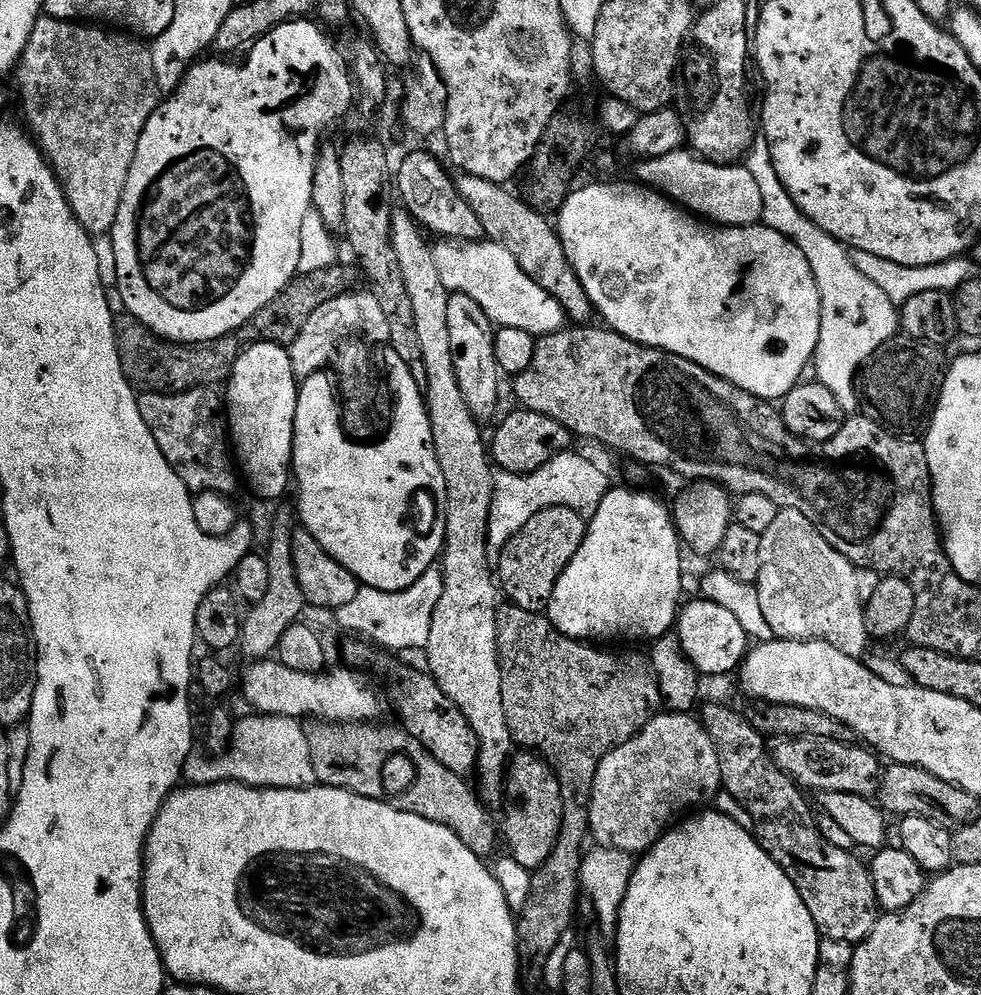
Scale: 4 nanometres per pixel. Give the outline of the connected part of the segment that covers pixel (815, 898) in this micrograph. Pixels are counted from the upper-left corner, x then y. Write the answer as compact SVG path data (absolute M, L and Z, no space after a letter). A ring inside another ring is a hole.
M706 704L699 709L698 719L714 742L723 791L744 807L747 819L752 819L750 828L756 840L794 882L821 937L853 946L867 940L881 911L869 865L863 864L855 851L838 850L826 842L816 825L817 813L804 797L807 795L776 766L769 749L764 749L765 737L750 726L743 711L735 712L728 704Z

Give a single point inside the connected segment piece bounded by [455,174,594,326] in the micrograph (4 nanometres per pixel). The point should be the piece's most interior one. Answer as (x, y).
(514, 224)

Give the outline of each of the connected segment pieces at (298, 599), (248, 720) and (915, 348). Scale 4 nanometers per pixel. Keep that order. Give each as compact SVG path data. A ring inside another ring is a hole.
M280 512L272 524L272 537L268 540L266 559L270 566L270 587L262 602L251 605L247 609L240 625L240 642L238 652L249 656L249 661L269 659L279 649L282 634L290 630L290 626L301 619L306 609L306 601L302 594L302 586L298 580L298 570L294 566L292 553L292 533L294 531L294 516L288 512ZM293 520L293 524L292 524Z
M247 714L235 721L232 739L219 754L203 756L200 750L193 750L184 763L183 779L189 785L217 784L218 782L234 782L245 784L251 788L310 788L317 783L314 766L310 758L310 742L305 725L300 720L289 716L262 716Z
M901 335L885 342L873 356L864 361L858 373L858 408L863 415L870 417L875 424L881 424L897 434L924 434L936 412L936 403L940 401L942 386L948 377L949 357L944 357L939 347L921 340L911 340Z

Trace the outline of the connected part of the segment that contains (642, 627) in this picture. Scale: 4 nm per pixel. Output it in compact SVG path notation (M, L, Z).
M609 487L607 494L602 498L598 510L590 517L586 524L584 541L574 554L570 566L558 578L554 586L554 594L550 598L546 615L564 636L569 636L571 640L583 640L585 642L604 642L600 640L645 640L651 642L660 636L665 636L667 632L673 631L676 617L682 607L680 600L680 552L682 553L682 541L677 533L676 525L672 522L672 513L667 503L663 504L656 496L651 496L648 492L631 492L628 488Z

